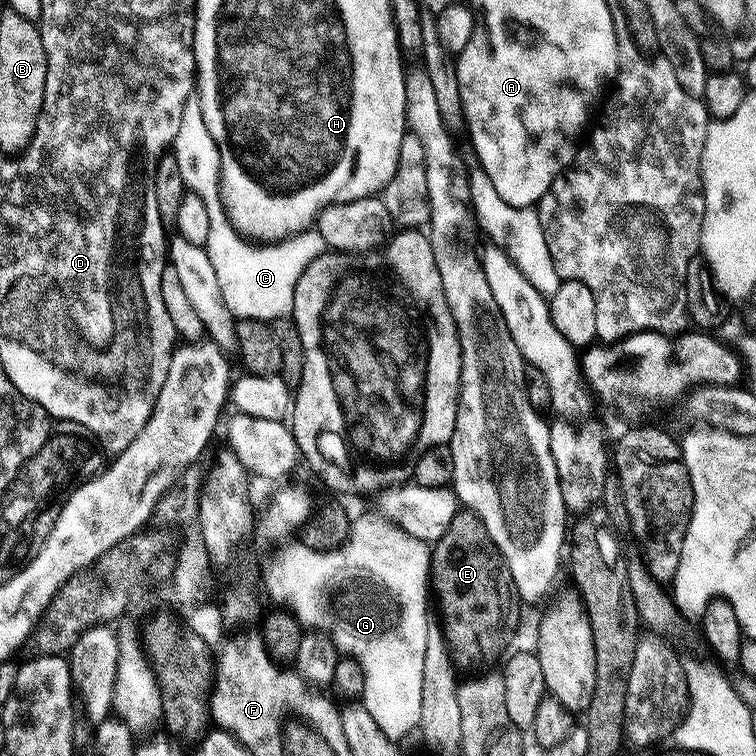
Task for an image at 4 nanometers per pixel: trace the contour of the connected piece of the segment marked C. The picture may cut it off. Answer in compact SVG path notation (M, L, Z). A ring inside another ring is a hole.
M189 103L188 109L184 111L182 126L176 135L174 154L178 158L178 166L182 169L182 178L188 191L198 194L198 198L206 202L206 210L210 213L210 238L206 247L228 309L233 316L245 320L271 322L287 317L294 306L294 290L298 278L302 278L302 270L306 270L306 266L310 266L310 262L314 262L314 258L326 250L322 236L314 230L305 230L265 246L241 235L230 219L222 195L220 151L214 138L210 138L210 130L206 130L199 103Z

